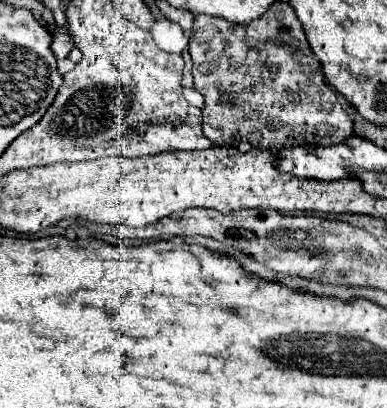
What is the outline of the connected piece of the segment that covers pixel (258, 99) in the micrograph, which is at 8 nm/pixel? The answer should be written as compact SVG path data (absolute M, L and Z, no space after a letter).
M277 1L271 5L271 9L255 23L249 23L249 25L233 25L233 23L227 23L225 19L219 19L219 17L211 17L211 15L197 15L195 17L195 23L193 23L193 31L191 31L191 37L189 37L189 55L193 59L193 81L195 81L195 89L205 97L205 107L201 109L203 111L203 131L207 135L207 139L213 143L213 145L219 145L219 147L235 147L237 151L241 153L247 153L251 151L253 147L257 149L283 149L283 147L297 147L297 145L311 145L311 147L327 147L327 145L333 145L333 143L343 143L343 139L355 135L355 123L353 123L353 117L349 115L347 107L343 105L343 101L337 97L337 93L325 83L323 79L323 73L321 73L321 63L319 59L315 57L315 53L311 51L307 39L305 39L305 33L303 33L303 27L295 15L295 11L291 9L289 3L285 1Z

